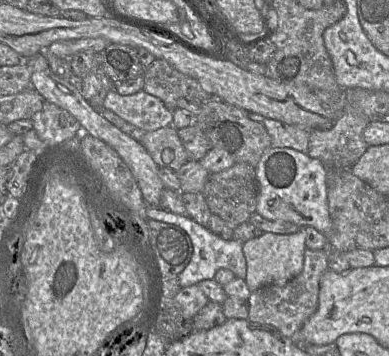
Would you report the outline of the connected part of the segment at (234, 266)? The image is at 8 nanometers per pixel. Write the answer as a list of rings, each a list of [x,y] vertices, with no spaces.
[[[148,207],[146,211],[148,219],[174,224],[182,228],[190,237],[193,245],[192,257],[178,275],[181,288],[199,283],[202,280],[214,279],[214,276],[220,268],[231,270],[236,277],[244,279],[247,272],[246,259],[243,254],[243,242],[235,239],[225,240],[212,233],[208,228],[201,226],[188,216],[176,215],[166,212],[159,207]]]

